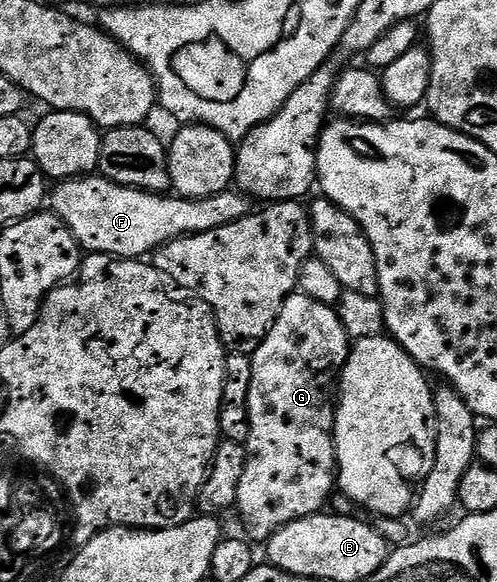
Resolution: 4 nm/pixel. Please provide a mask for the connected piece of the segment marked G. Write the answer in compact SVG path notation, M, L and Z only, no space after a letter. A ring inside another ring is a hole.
M297 291L282 303L269 334L253 350L249 458L243 467L235 506L250 542L268 542L287 523L314 517L330 504L337 471L333 446L335 386L350 348L351 338L336 308L321 305Z

